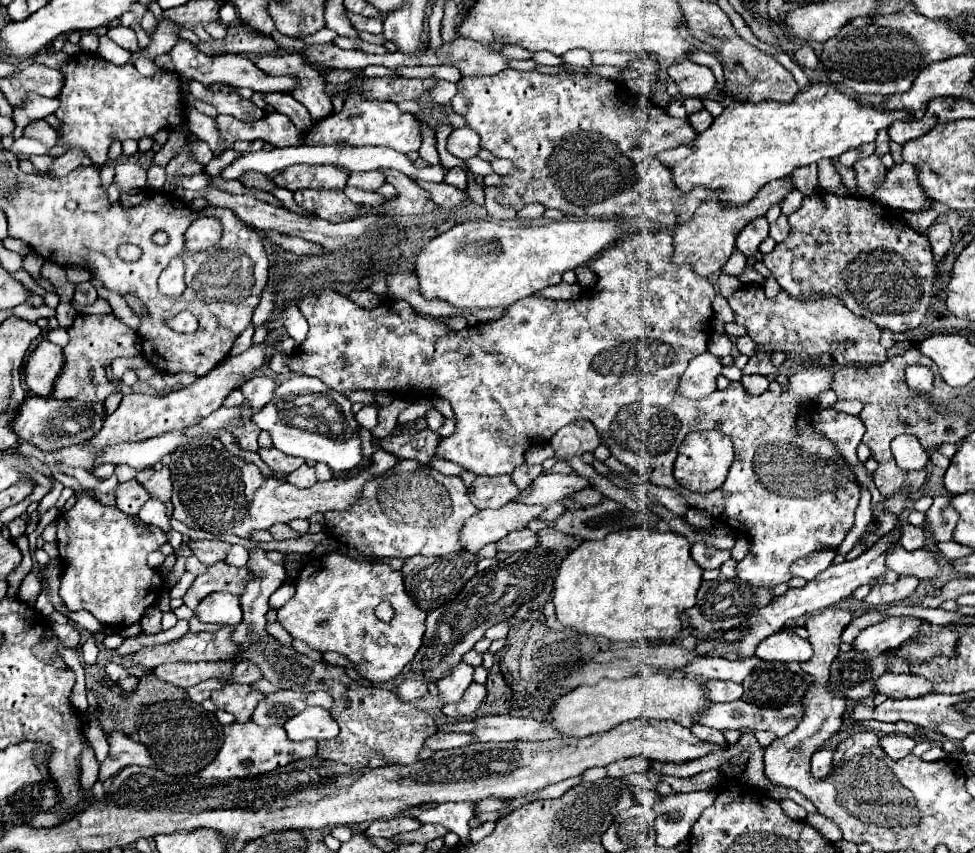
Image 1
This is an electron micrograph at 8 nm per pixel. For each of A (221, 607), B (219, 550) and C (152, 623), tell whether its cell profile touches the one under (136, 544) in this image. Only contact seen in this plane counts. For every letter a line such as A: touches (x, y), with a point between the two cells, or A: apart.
A: apart
B: apart
C: touches (145, 611)

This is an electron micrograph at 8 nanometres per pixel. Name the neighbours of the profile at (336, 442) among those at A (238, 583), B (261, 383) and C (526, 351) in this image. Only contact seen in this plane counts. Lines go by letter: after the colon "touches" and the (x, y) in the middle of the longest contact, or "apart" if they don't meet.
A: apart
B: touches (267, 401)
C: touches (322, 381)

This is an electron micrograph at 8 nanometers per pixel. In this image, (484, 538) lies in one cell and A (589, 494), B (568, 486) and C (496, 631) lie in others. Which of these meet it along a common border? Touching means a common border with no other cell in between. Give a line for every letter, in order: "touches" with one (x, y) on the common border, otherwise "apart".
A: apart
B: touches (533, 504)
C: apart

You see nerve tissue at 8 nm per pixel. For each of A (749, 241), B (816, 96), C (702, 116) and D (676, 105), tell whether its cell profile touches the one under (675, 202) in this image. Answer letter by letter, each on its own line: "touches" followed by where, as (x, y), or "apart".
A: apart
B: touches (672, 180)
C: touches (691, 125)
D: touches (673, 115)

